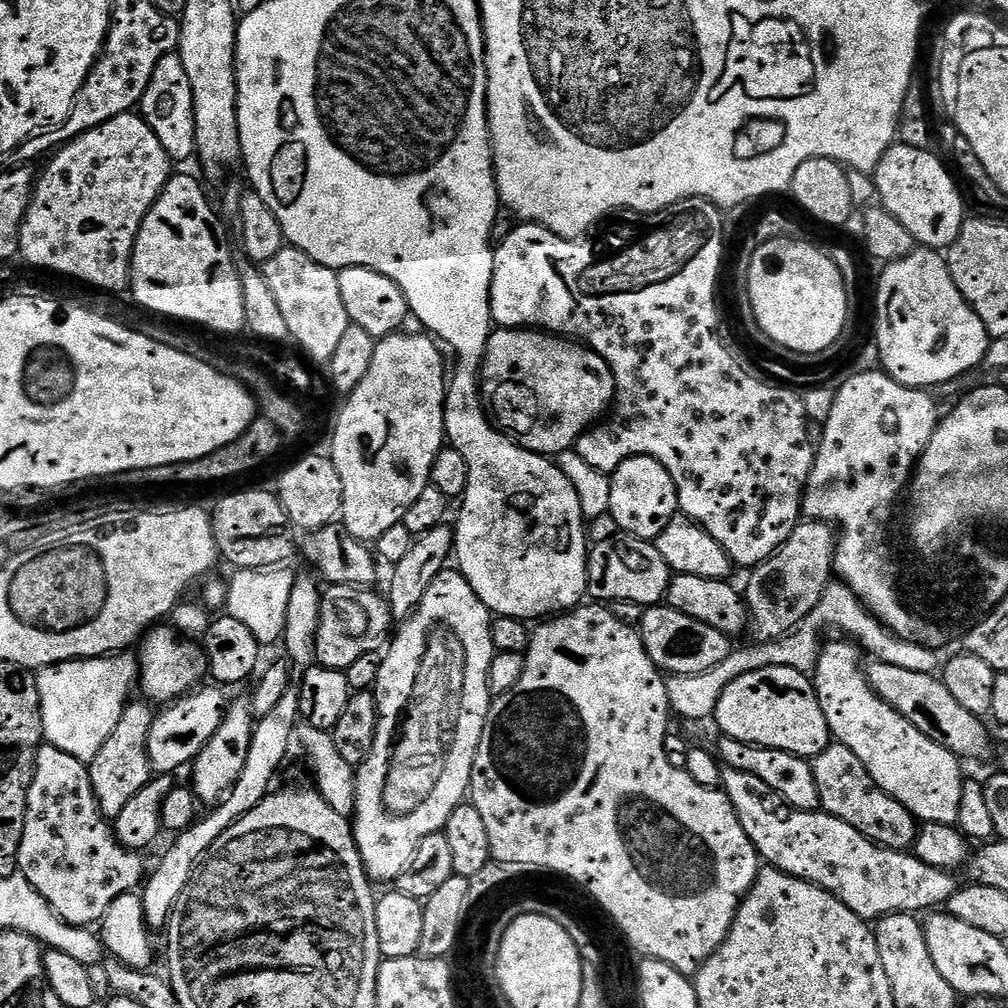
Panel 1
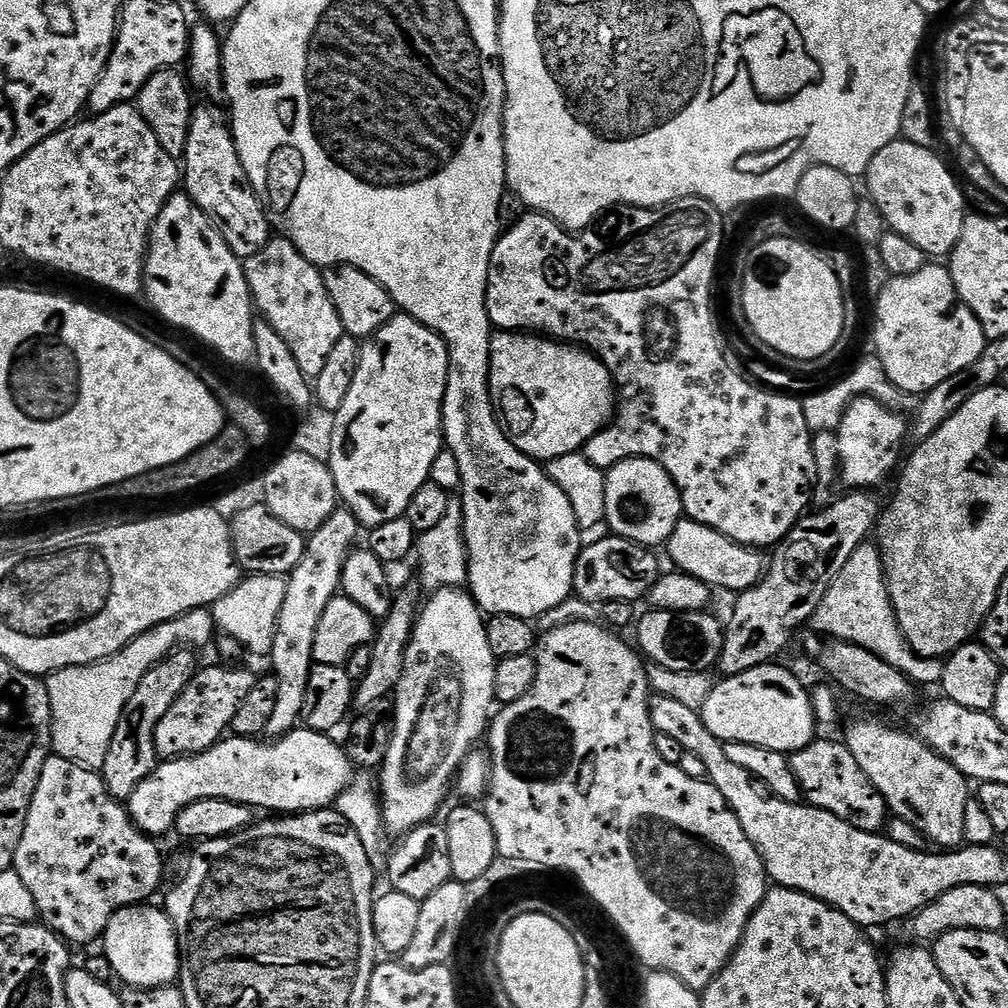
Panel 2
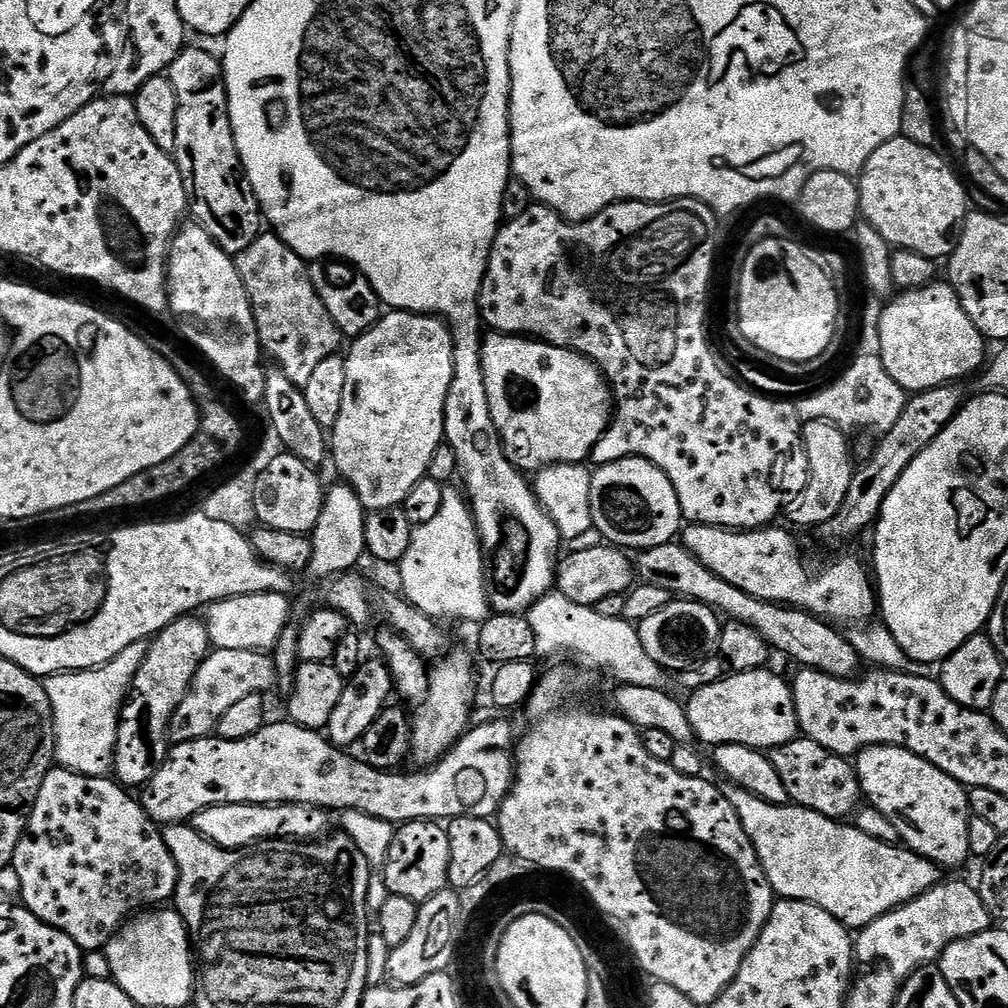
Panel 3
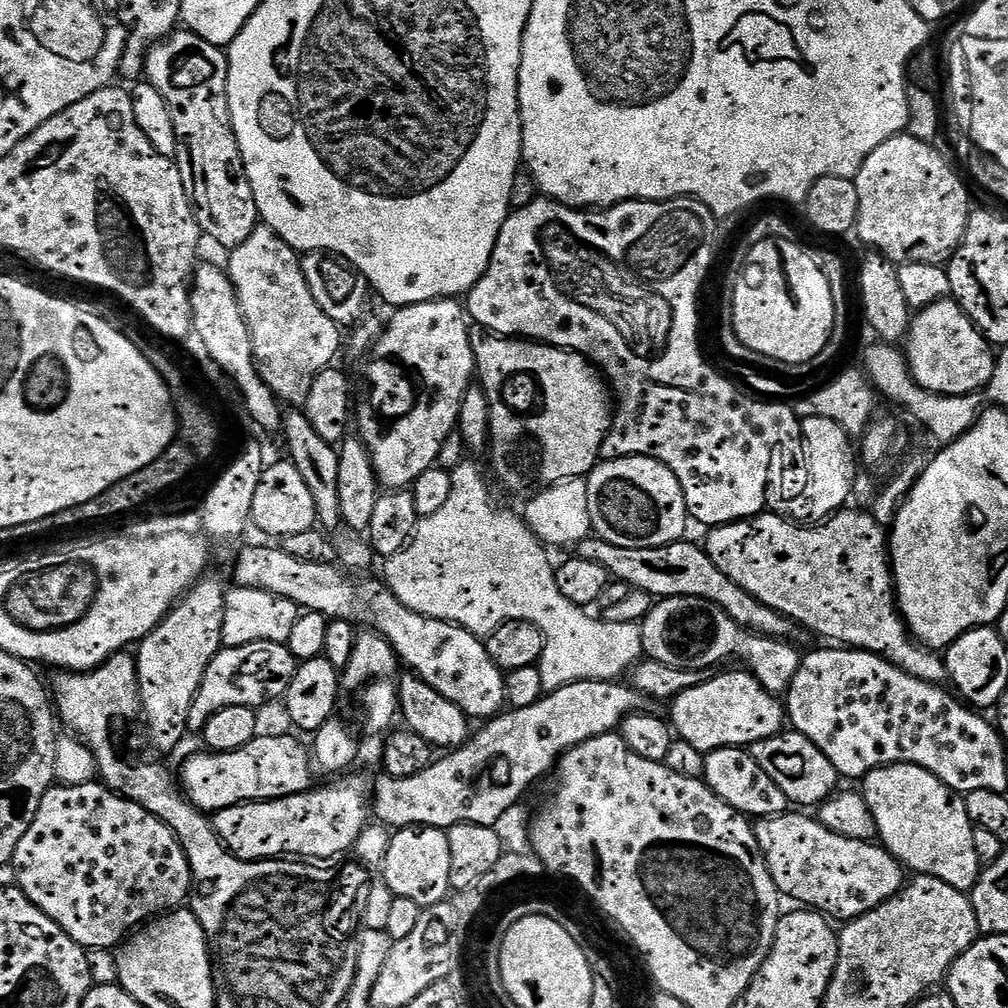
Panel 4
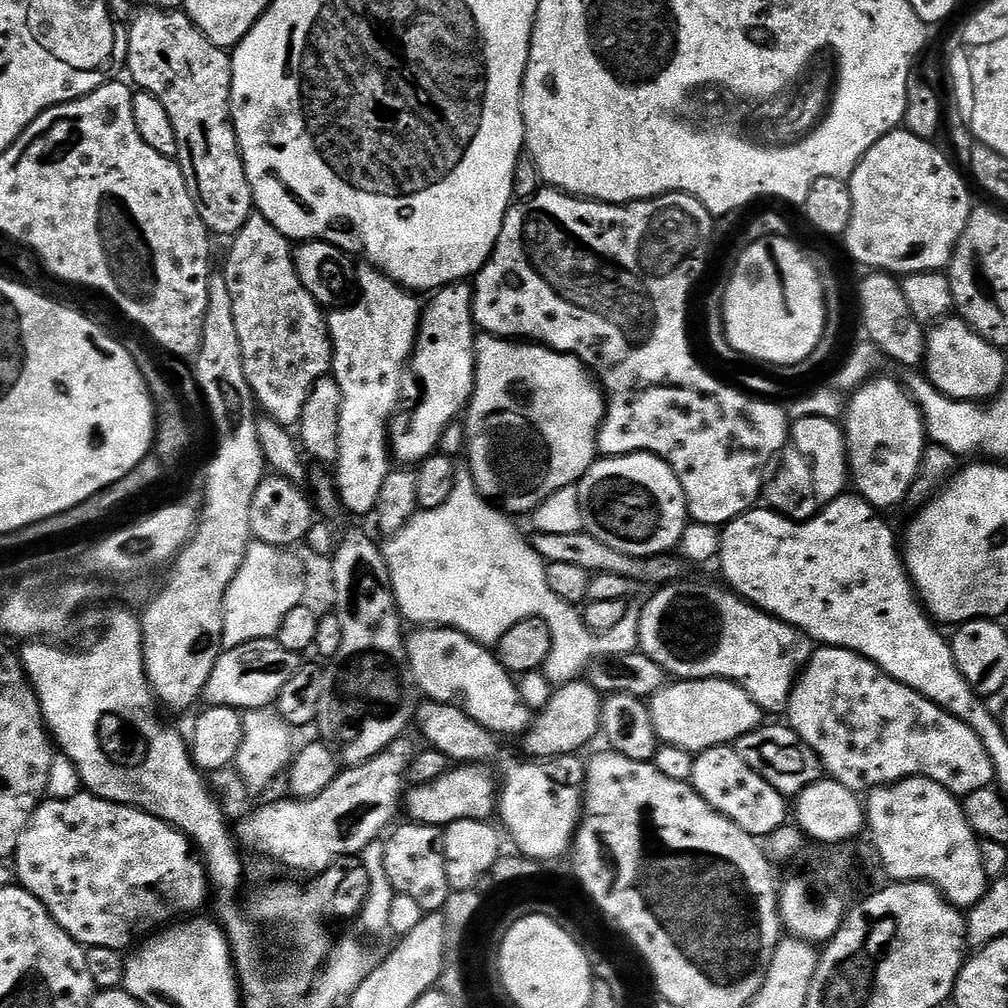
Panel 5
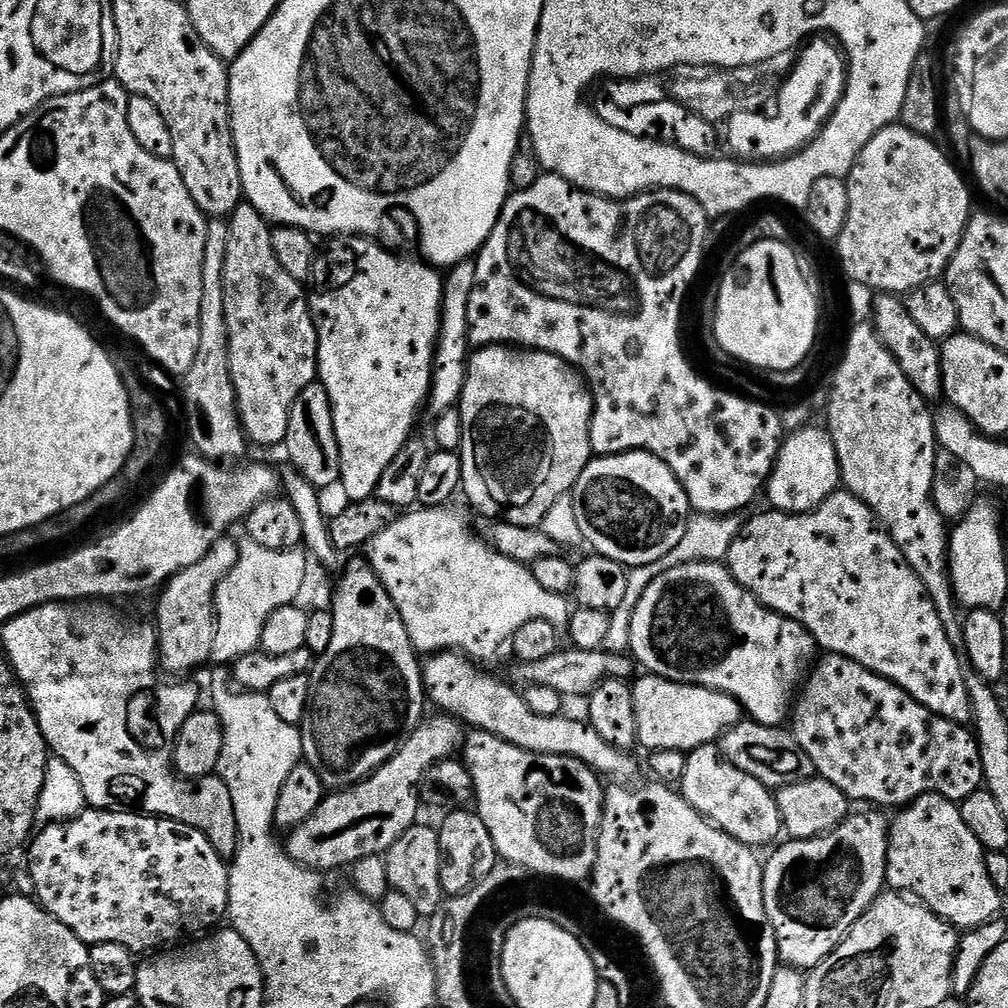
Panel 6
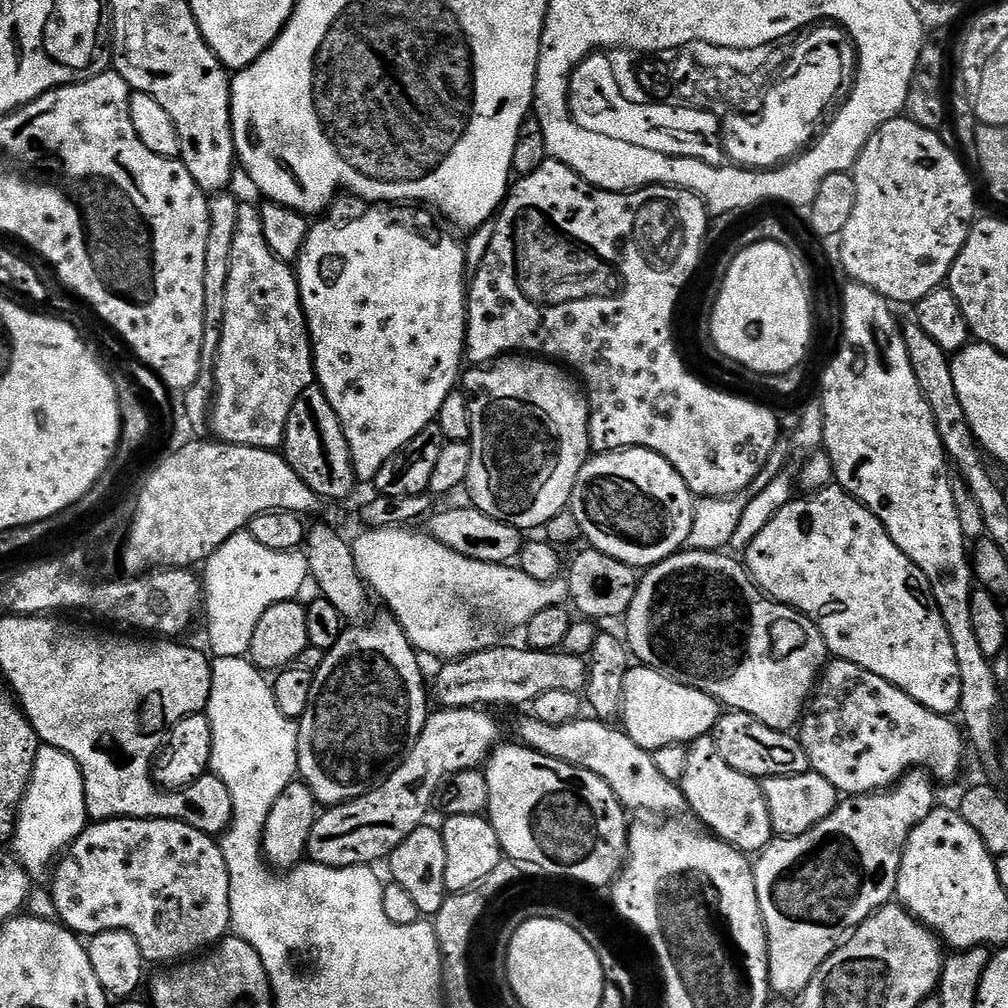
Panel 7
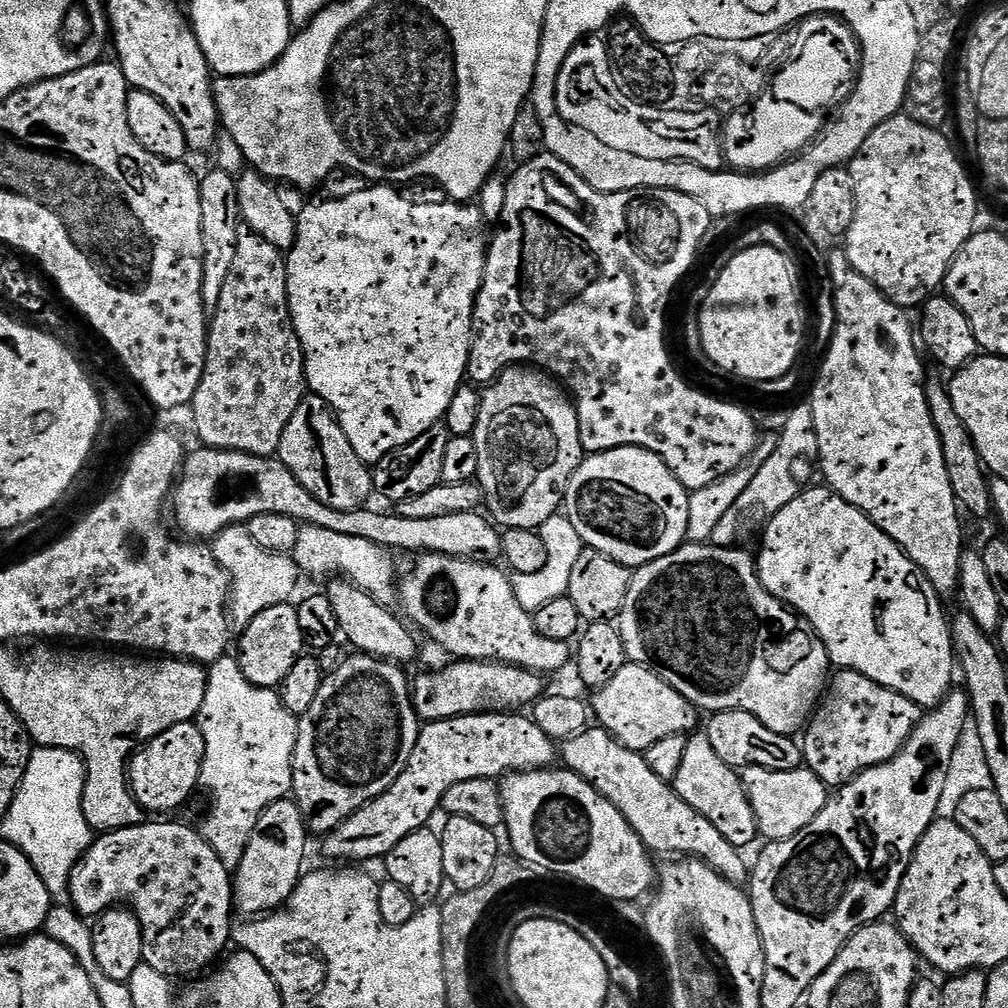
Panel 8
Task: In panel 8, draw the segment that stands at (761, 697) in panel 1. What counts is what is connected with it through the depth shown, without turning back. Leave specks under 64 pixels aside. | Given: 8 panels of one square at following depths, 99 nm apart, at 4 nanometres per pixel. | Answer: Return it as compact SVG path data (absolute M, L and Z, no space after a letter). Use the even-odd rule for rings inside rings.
M629 662L606 682L606 686L595 689L590 708L598 719L599 727L605 728L622 746L643 754L647 748L654 746L670 734L688 734L697 727L698 709L691 704L674 686L641 664Z

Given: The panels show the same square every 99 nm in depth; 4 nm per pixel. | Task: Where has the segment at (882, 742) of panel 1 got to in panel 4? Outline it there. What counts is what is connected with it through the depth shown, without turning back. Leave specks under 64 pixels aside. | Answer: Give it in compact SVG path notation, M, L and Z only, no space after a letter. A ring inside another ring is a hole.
M888 764L885 768L875 768L863 777L862 795L870 814L876 823L876 835L879 843L909 873L933 876L954 890L971 893L980 880L982 865L974 850L974 828L970 814L966 814L964 796L954 794L937 776L930 774L917 764Z

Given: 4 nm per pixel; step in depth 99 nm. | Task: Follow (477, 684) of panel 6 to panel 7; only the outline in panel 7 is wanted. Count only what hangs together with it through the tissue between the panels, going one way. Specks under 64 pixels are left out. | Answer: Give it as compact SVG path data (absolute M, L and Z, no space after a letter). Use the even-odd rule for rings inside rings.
M535 718L527 719L520 724L519 736L527 747L582 770L590 770L590 774L598 774L598 778L614 790L618 802L626 810L641 808L644 812L669 812L672 818L679 817L676 815L685 811L684 794L679 784L662 778L658 766L654 766L652 753L638 746L638 742L630 739L627 732L616 730L609 723L595 718L581 718L562 726L549 726L547 722L538 722Z

